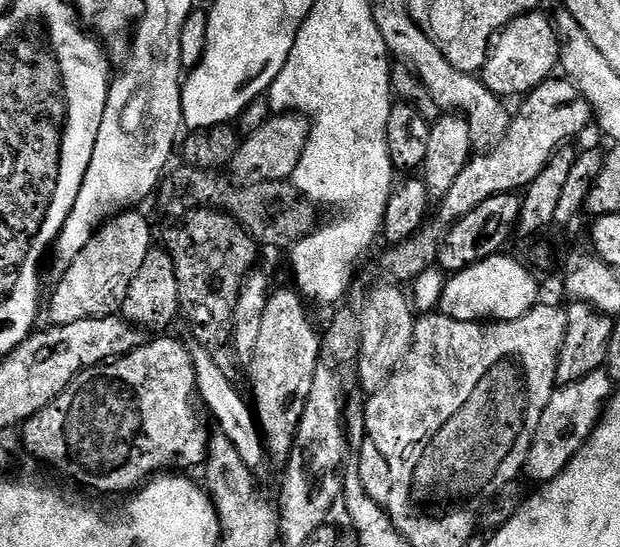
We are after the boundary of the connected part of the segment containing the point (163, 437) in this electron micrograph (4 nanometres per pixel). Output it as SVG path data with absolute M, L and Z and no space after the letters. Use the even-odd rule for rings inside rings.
M177 340L148 341L108 364L83 369L55 402L25 421L25 448L63 475L97 492L129 494L150 478L172 469L172 464L178 464L181 470L204 465L209 457L211 428L201 421L197 408L199 395L192 351Z

